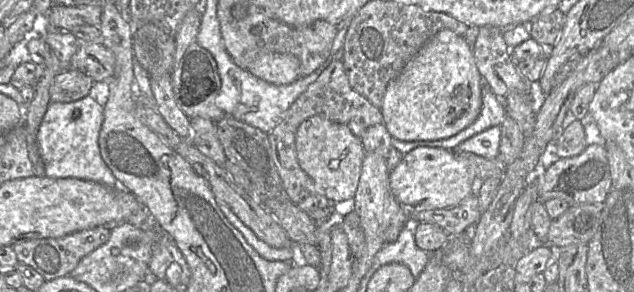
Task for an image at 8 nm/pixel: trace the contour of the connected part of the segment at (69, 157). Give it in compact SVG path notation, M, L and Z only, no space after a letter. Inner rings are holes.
M90 96L69 103L50 103L37 137L45 176L53 179L75 178L96 182L114 190L123 189L118 188L118 180L100 154L98 140L103 119L103 106Z

